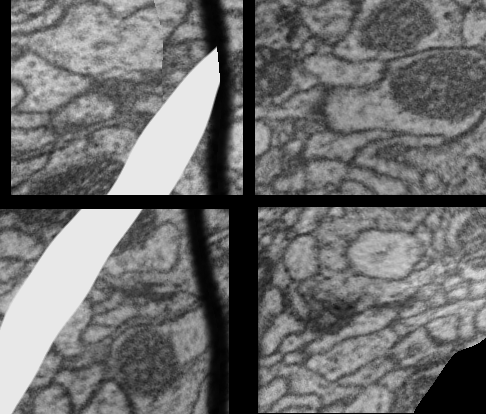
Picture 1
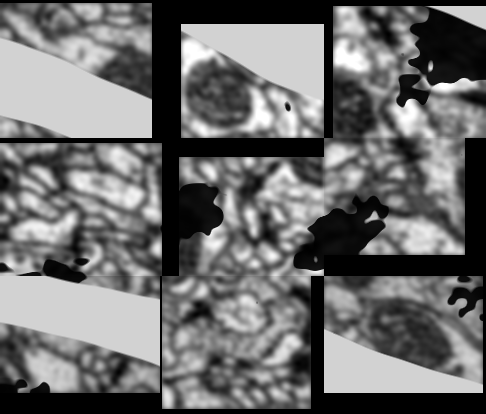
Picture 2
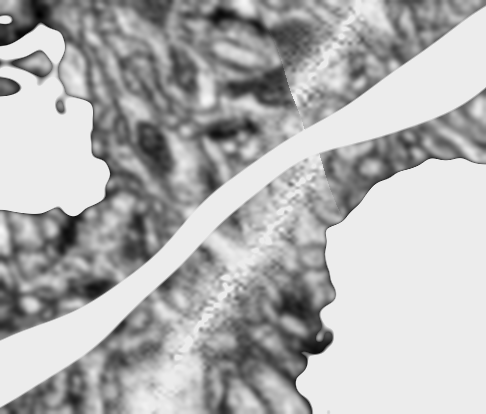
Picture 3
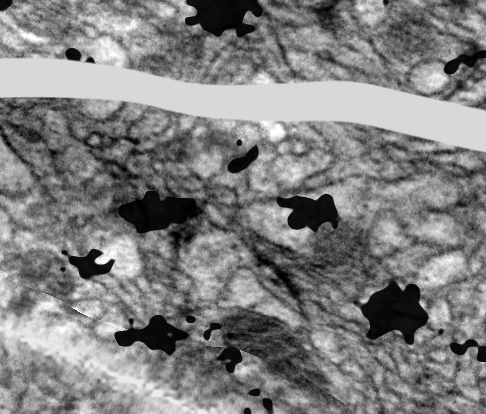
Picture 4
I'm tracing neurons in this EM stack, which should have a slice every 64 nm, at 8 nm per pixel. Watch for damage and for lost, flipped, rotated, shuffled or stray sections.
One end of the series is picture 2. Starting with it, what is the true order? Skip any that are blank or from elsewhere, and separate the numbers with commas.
2, 1, 4, 3

